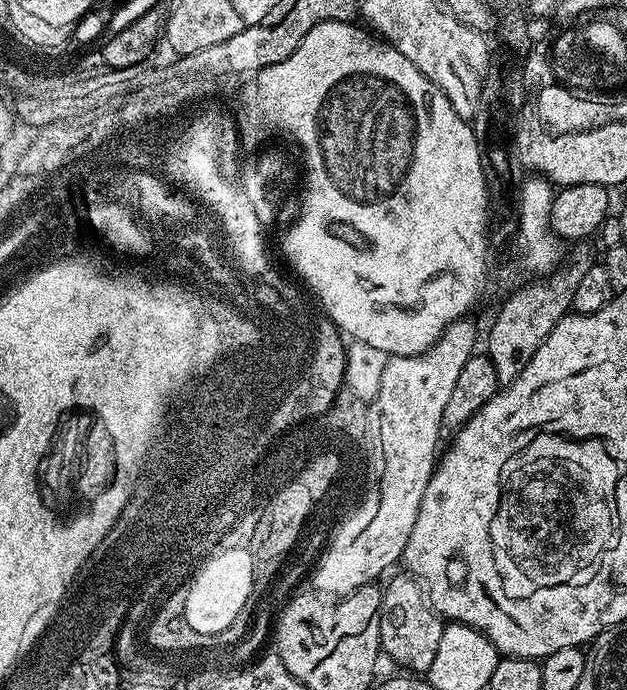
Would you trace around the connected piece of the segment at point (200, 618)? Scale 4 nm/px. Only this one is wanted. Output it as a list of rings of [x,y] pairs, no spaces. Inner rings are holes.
[[[225,554],[209,565],[208,569],[195,582],[189,582],[190,590],[186,597],[185,618],[190,628],[200,633],[220,633],[226,631],[229,626],[238,618],[238,614],[253,599],[252,588],[256,580],[256,568],[248,568],[253,560],[252,556],[243,554]]]

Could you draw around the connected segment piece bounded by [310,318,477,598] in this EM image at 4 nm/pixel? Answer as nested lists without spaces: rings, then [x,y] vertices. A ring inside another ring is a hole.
[[[465,318],[455,320],[449,328],[442,333],[438,338],[438,342],[430,350],[426,350],[417,356],[393,356],[388,361],[386,366],[386,374],[382,374],[382,386],[378,390],[375,403],[380,405],[380,420],[376,420],[376,424],[380,424],[380,428],[384,428],[384,444],[380,444],[380,452],[384,452],[384,480],[380,480],[380,500],[374,497],[372,500],[367,500],[364,503],[364,508],[360,508],[360,512],[356,512],[356,516],[352,516],[352,520],[348,520],[348,524],[335,525],[336,533],[332,536],[332,541],[328,544],[328,549],[320,556],[320,561],[317,562],[316,568],[311,573],[310,580],[316,583],[315,591],[323,594],[328,598],[339,598],[349,596],[351,592],[357,592],[362,586],[379,581],[379,576],[391,566],[395,560],[399,561],[404,555],[404,547],[410,538],[410,530],[414,530],[414,522],[418,518],[418,510],[422,506],[422,494],[426,494],[426,486],[430,482],[433,471],[438,463],[438,451],[436,452],[436,443],[440,440],[440,432],[442,433],[442,410],[446,410],[446,401],[450,399],[450,394],[454,390],[454,386],[458,382],[458,374],[462,374],[462,366],[473,356],[477,351],[476,348],[476,328],[471,324],[471,319]]]

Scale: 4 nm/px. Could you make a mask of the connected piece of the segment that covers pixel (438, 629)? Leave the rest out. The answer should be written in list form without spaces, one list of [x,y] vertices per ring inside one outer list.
[[[411,575],[396,576],[388,585],[383,585],[380,598],[380,647],[385,657],[389,656],[396,664],[401,664],[401,669],[412,674],[427,673],[434,656],[438,651],[438,642],[442,639],[445,621],[439,612],[432,607],[425,589],[419,579]]]

